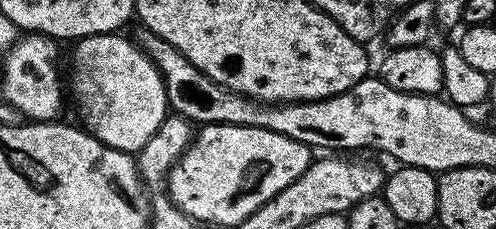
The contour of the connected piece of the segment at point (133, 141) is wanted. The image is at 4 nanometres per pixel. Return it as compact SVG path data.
M98 34L80 38L76 41L73 52L73 72L71 82L69 78L69 90L75 93L75 102L79 105L79 114L83 117L82 125L87 133L92 134L97 140L101 140L109 148L124 150L125 153L134 155L135 150L143 150L147 141L161 128L164 118L169 113L167 105L167 93L163 78L158 68L142 49L132 39L123 38L124 35Z

